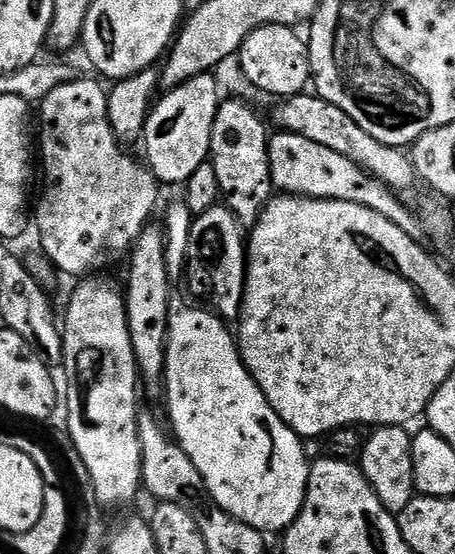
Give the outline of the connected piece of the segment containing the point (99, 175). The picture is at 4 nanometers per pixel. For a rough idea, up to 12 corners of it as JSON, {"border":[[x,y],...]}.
{"border":[[108,90],[41,102],[43,253],[75,279],[126,254],[160,182],[113,135]]}

